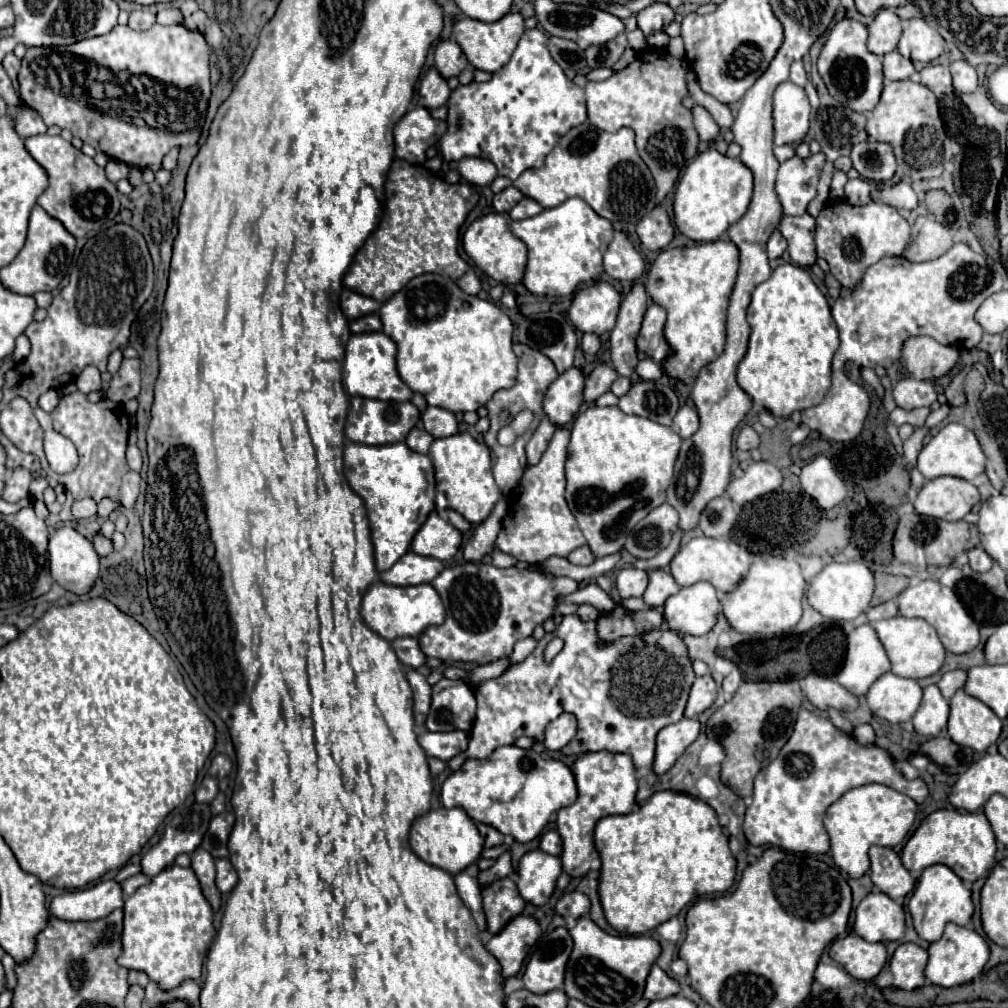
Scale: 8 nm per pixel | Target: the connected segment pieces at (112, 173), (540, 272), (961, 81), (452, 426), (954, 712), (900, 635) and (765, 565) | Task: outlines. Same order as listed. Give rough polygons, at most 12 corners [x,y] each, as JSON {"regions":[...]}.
{"regions":[[[110,159],[106,175],[112,183],[124,179],[130,167],[122,161]],[[580,199],[512,221],[524,287],[564,297],[596,281],[612,223]],[[954,61],[950,73],[958,93],[978,87],[976,69],[966,61]],[[440,407],[422,413],[432,437],[458,433],[456,417]],[[962,689],[950,699],[948,735],[984,753],[1002,723]],[[896,615],[872,627],[892,673],[934,675],[946,655],[924,619]],[[796,561],[750,565],[722,599],[738,633],[778,635],[802,617]]]}

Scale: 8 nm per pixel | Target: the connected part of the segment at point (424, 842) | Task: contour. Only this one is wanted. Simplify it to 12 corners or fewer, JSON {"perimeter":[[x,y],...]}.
{"perimeter":[[462,807],[420,815],[408,844],[452,875],[484,839]]}

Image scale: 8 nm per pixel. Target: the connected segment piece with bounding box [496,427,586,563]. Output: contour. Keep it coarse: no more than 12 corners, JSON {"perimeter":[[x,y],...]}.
{"perimeter":[[570,431],[524,471],[496,549],[518,561],[586,543],[564,501]]}

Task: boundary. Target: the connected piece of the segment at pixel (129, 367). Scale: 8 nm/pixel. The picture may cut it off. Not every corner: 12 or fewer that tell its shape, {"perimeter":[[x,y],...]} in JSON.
{"perimeter":[[124,359],[106,391],[116,403],[140,393],[140,359]]}

